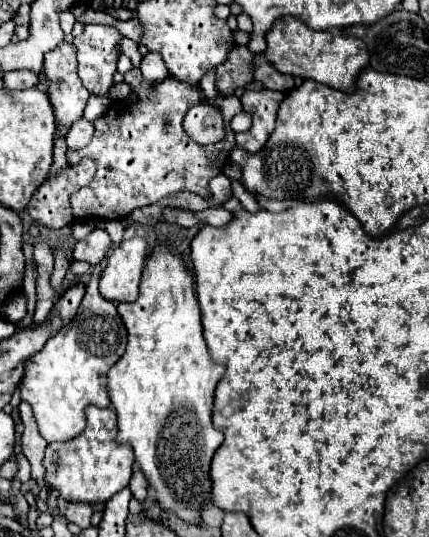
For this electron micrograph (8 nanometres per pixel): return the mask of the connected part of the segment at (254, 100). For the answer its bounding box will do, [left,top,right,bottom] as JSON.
[237,89,283,151]

